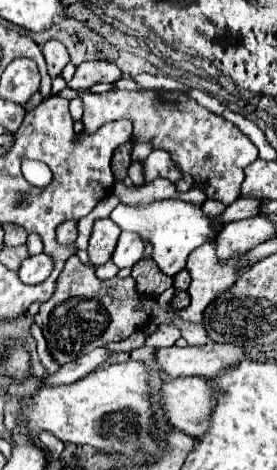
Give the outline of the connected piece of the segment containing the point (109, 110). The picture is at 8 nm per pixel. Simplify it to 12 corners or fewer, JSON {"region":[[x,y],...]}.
{"region":[[76,90],[84,134],[130,118],[230,206],[258,148],[176,92]]}

